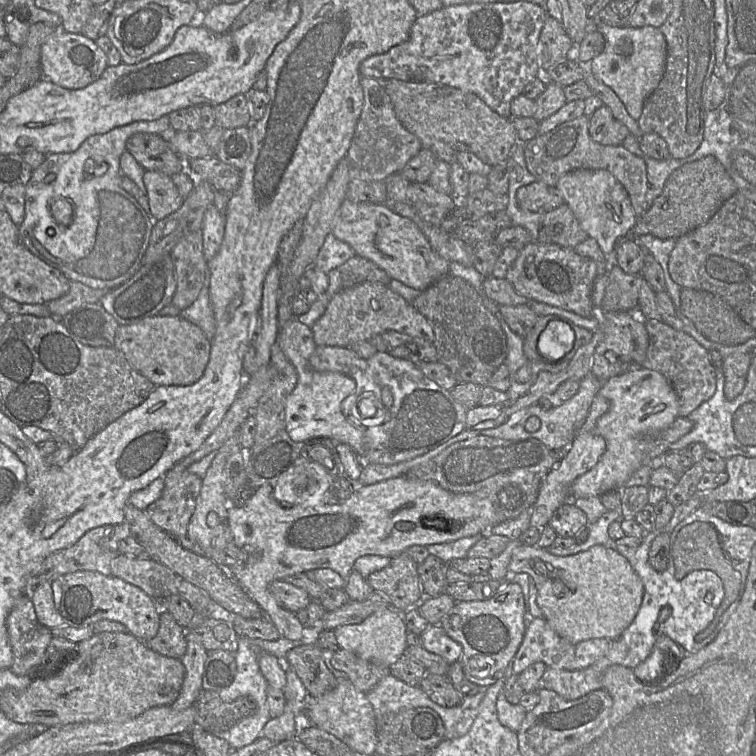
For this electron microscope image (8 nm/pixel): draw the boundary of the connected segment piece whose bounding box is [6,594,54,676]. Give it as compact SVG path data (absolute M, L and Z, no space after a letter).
M30 594L22 597L8 615L7 631L13 652L11 670L29 676L42 661L52 637L51 629L37 619Z

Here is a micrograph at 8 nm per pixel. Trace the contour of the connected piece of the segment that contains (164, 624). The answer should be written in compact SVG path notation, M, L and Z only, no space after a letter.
M163 611L159 616L157 635L143 642L156 653L174 659L181 659L187 648L186 629L180 626L169 612Z

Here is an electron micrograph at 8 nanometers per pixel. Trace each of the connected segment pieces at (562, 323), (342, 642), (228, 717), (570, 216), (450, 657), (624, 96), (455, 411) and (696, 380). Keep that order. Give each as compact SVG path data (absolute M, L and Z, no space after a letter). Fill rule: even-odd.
M565 319L549 322L538 339L538 352L543 362L561 363L561 359L571 351L575 333Z
M393 608L378 610L359 624L338 626L333 630L338 647L358 657L387 668L406 654L407 629L402 613Z
M201 691L193 706L196 709L194 726L214 735L229 730L256 711L251 698L240 697L233 702L224 702L216 691Z
M564 203L544 213L539 224L537 241L574 249L587 237L570 207Z
M430 625L423 631L420 644L428 652L441 656L448 665L458 661L462 655L461 644L451 639L440 625Z
M595 27L606 41L604 50L594 57L587 69L603 84L610 87L625 105L627 112L636 121L642 114L649 95L660 83L666 67L667 43L659 27Z
M316 346L309 363L314 371L337 372L355 381L355 390L342 401L341 412L346 420L363 431L363 463L393 465L404 462L427 453L466 429L468 410L456 402L448 390L428 379L410 361L380 351L368 359L363 359L350 348ZM383 387L389 387L393 394L391 407L382 403ZM359 396L362 400L370 398L376 407L375 415L367 420L374 420L373 427L362 426L352 414L352 406Z
M643 320L649 336L649 345L642 368L663 374L678 396L680 417L688 417L716 390L717 369L710 360L709 351L683 330L676 330L662 320Z

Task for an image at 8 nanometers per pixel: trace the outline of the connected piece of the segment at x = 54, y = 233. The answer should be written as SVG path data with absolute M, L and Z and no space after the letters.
M164 115L154 121L135 121L130 124L119 126L104 134L96 134L88 137L80 147L70 153L54 153L45 155L45 160L35 170L28 183L25 185L25 217L19 225L19 237L21 243L38 259L50 267L58 269L65 277L75 282L80 282L92 289L114 289L128 281L141 267L142 258L148 248L154 218L150 218L137 202L137 200L126 192L121 186L123 173L120 169L120 156L126 151L126 141L130 136L138 132L154 133L158 135L168 134L171 125L168 115Z

